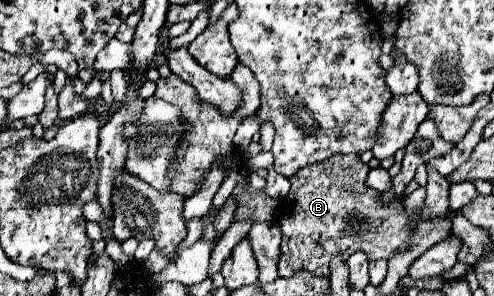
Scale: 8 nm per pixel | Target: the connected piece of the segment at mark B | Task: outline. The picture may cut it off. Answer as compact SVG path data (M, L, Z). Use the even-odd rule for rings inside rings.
M331 156L325 162L311 164L295 172L291 180L291 190L285 200L281 200L277 222L281 226L281 256L279 256L279 276L291 278L295 272L307 270L313 276L329 276L329 262L339 256L343 262L355 254L365 252L369 260L389 258L397 252L409 248L415 226L433 218L447 218L449 210L449 182L427 166L427 198L417 218L405 212L401 202L379 204L381 194L365 184L369 166L361 162L359 156Z

